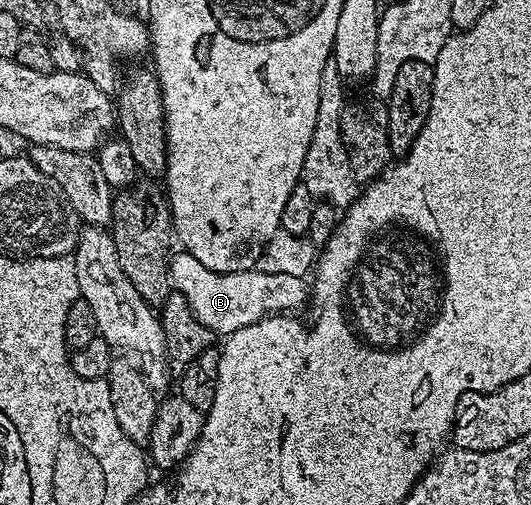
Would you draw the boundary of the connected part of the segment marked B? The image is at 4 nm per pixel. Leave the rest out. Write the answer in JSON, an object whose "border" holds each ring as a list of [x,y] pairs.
{"border":[[[185,252],[175,253],[169,268],[171,287],[186,297],[196,320],[218,336],[228,336],[240,328],[248,328],[248,324],[272,314],[298,312],[294,310],[302,305],[305,307],[308,302],[307,283],[296,276],[260,272],[257,268],[225,274],[204,268],[196,256]]]}

